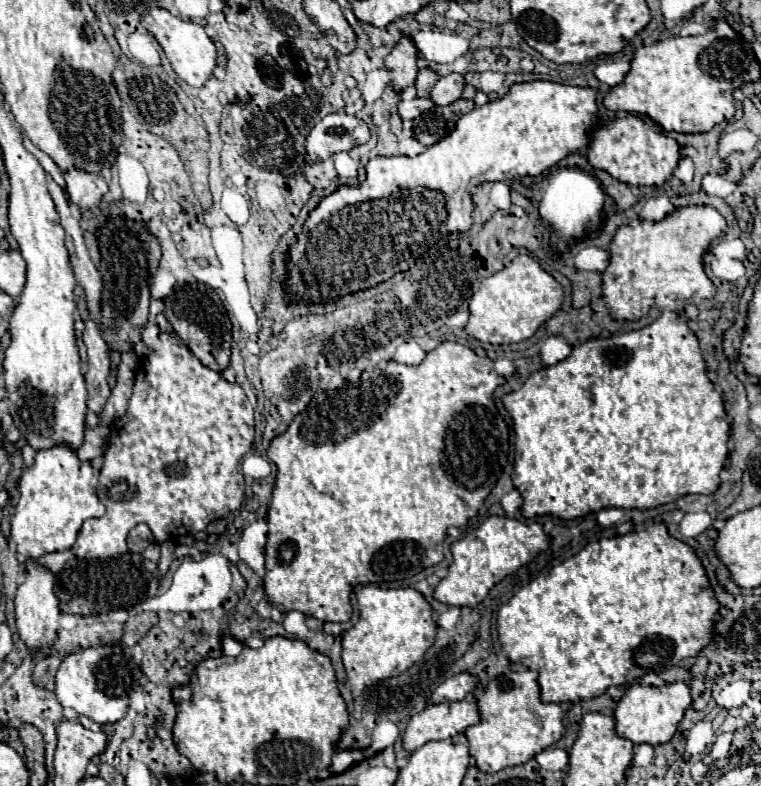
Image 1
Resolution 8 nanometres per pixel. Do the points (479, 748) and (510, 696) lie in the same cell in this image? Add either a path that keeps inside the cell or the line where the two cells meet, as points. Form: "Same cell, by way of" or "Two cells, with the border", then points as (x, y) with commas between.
Same cell, by way of (505, 728)

